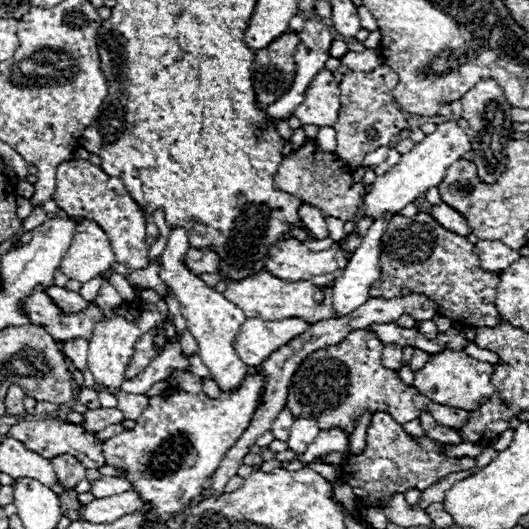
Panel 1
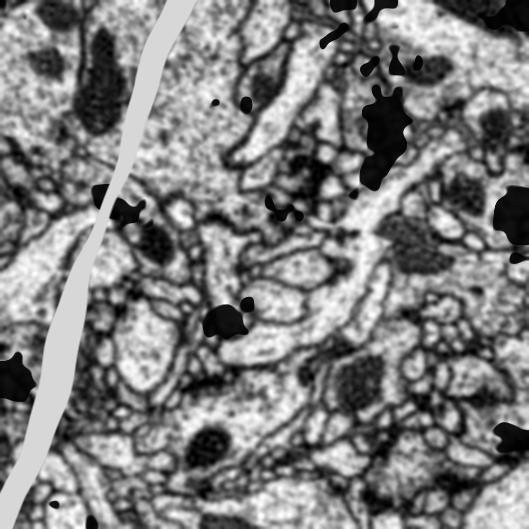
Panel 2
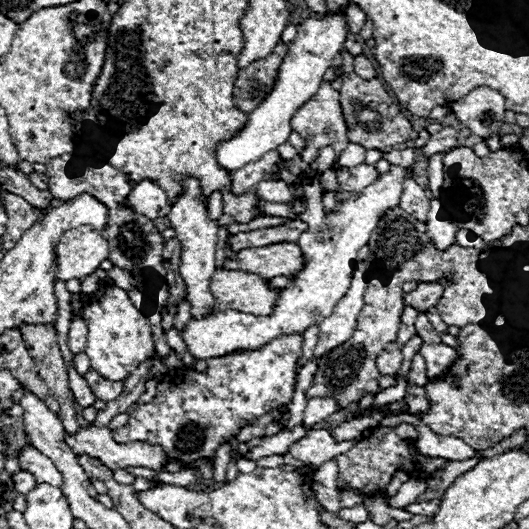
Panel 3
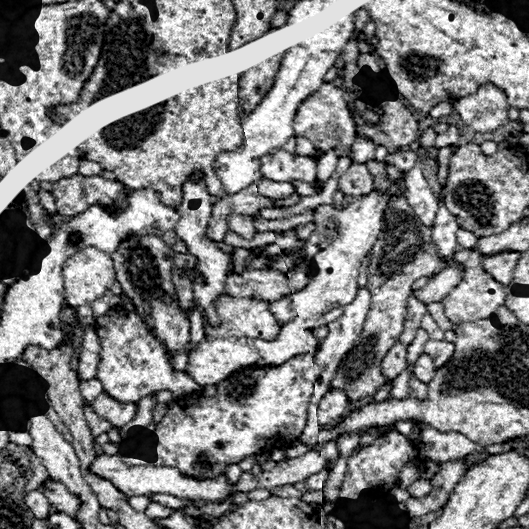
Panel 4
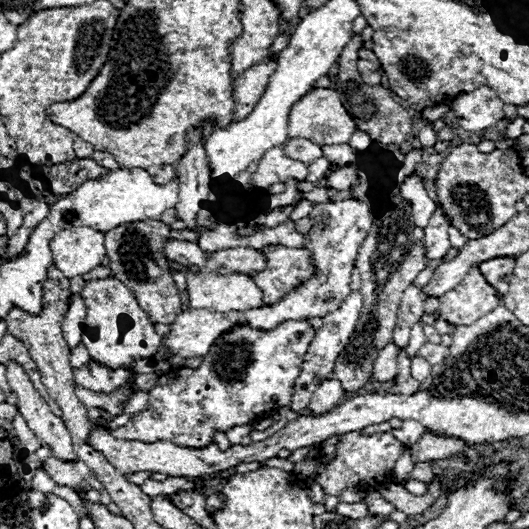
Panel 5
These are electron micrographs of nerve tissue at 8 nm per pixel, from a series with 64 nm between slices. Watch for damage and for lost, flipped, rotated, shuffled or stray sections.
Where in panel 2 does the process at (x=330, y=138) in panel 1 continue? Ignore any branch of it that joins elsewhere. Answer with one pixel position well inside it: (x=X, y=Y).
(x=325, y=154)

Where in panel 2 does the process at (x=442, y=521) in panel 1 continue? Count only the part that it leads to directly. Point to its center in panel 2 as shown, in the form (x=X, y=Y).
(x=452, y=518)

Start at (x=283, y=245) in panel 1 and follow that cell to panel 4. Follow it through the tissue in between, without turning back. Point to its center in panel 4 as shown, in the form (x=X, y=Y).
(x=269, y=286)

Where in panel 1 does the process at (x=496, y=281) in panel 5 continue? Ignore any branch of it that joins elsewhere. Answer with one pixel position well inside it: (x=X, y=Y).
(x=495, y=257)

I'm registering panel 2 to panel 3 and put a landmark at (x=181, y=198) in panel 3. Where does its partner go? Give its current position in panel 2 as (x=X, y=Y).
(x=210, y=208)

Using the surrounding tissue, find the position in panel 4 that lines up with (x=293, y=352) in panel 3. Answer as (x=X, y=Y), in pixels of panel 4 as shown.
(x=305, y=380)

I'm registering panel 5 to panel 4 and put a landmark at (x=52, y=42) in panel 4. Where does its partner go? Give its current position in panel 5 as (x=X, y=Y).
(x=59, y=44)

